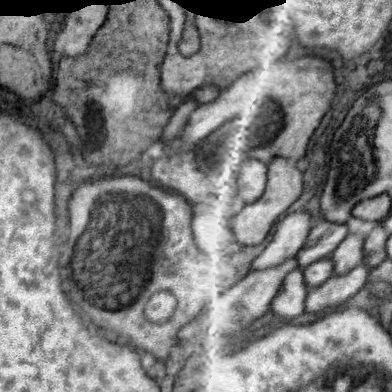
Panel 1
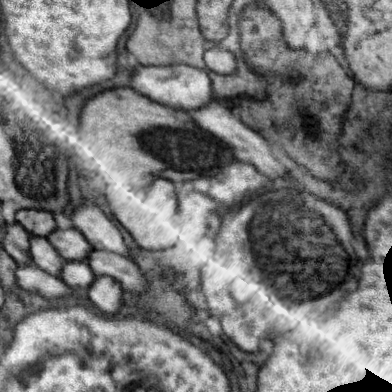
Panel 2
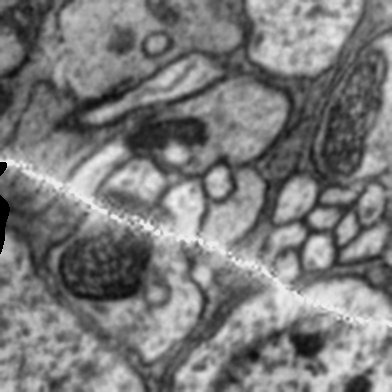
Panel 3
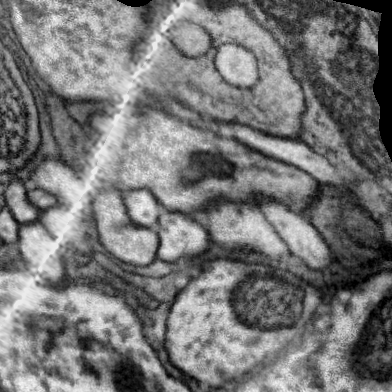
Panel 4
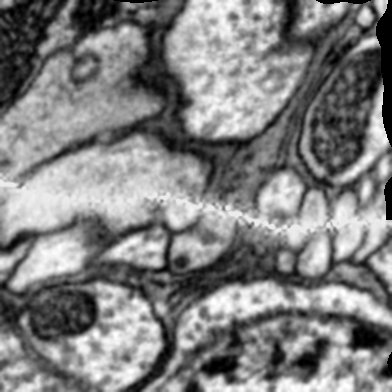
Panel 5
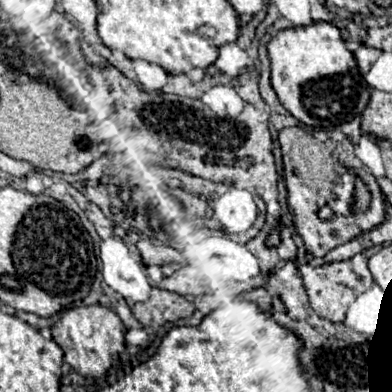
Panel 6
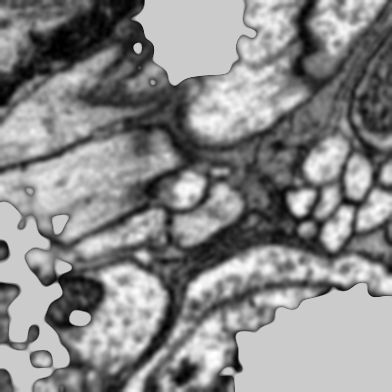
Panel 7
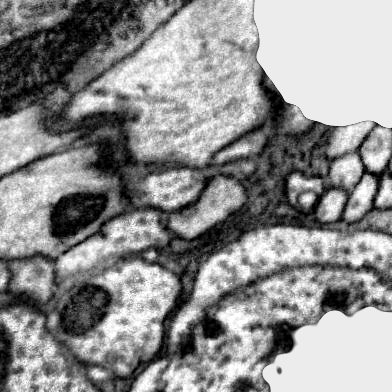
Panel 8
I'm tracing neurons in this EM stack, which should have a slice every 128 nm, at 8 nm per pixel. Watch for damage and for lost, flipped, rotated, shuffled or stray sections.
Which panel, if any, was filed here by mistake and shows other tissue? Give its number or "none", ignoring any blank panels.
6

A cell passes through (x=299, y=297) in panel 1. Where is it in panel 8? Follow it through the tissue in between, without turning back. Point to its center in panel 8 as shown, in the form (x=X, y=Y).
(x=329, y=209)

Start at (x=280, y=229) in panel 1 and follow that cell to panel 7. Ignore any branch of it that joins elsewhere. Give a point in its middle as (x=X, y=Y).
(x=323, y=165)

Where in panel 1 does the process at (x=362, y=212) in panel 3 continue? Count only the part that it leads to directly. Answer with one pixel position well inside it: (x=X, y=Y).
(x=375, y=247)

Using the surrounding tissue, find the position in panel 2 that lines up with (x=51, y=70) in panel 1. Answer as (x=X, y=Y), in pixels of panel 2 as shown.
(x=343, y=49)

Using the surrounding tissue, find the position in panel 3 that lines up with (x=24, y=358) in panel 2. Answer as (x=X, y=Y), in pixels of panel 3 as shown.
(x=379, y=344)

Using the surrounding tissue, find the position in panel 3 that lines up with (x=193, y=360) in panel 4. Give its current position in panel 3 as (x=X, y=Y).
(x=170, y=339)

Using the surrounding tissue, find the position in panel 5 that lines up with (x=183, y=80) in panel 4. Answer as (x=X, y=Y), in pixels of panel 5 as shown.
(x=138, y=85)

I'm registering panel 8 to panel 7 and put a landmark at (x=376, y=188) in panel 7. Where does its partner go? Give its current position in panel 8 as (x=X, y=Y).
(x=386, y=175)

